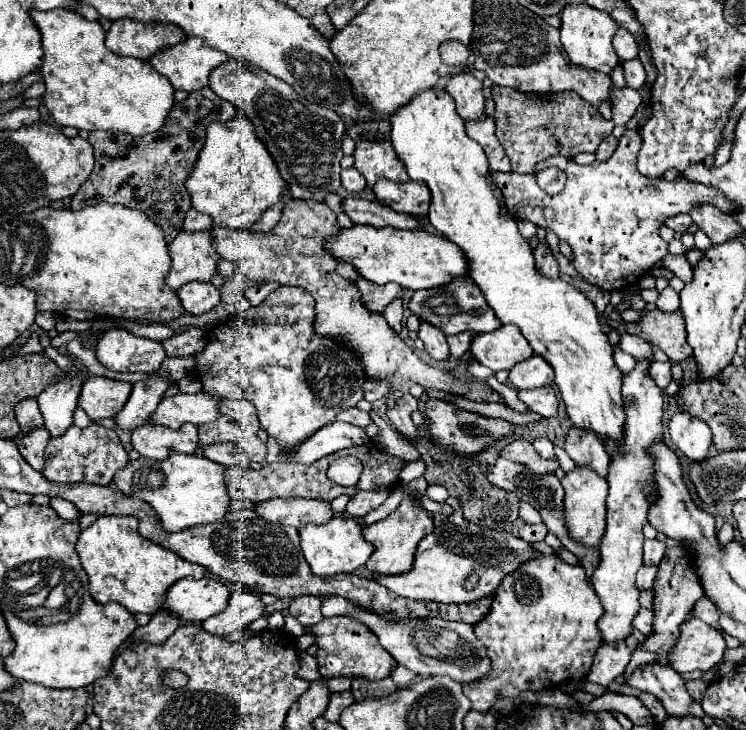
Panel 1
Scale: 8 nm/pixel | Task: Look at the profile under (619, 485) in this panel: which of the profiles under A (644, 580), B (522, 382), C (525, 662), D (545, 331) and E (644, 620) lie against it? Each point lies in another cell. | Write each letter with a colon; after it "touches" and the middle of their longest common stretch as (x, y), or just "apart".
A: touches (635, 579)
B: apart
C: touches (603, 608)
D: touches (625, 415)
E: touches (635, 616)

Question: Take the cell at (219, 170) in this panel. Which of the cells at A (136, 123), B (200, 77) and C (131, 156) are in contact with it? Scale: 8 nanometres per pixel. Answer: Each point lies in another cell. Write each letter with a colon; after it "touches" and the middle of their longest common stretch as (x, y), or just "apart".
A: apart
B: apart
C: touches (199, 155)

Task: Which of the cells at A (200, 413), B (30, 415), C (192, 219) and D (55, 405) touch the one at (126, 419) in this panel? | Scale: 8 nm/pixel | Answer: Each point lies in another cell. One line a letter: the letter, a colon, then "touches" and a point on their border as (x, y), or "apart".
A: touches (155, 409)
B: apart
C: apart
D: apart

